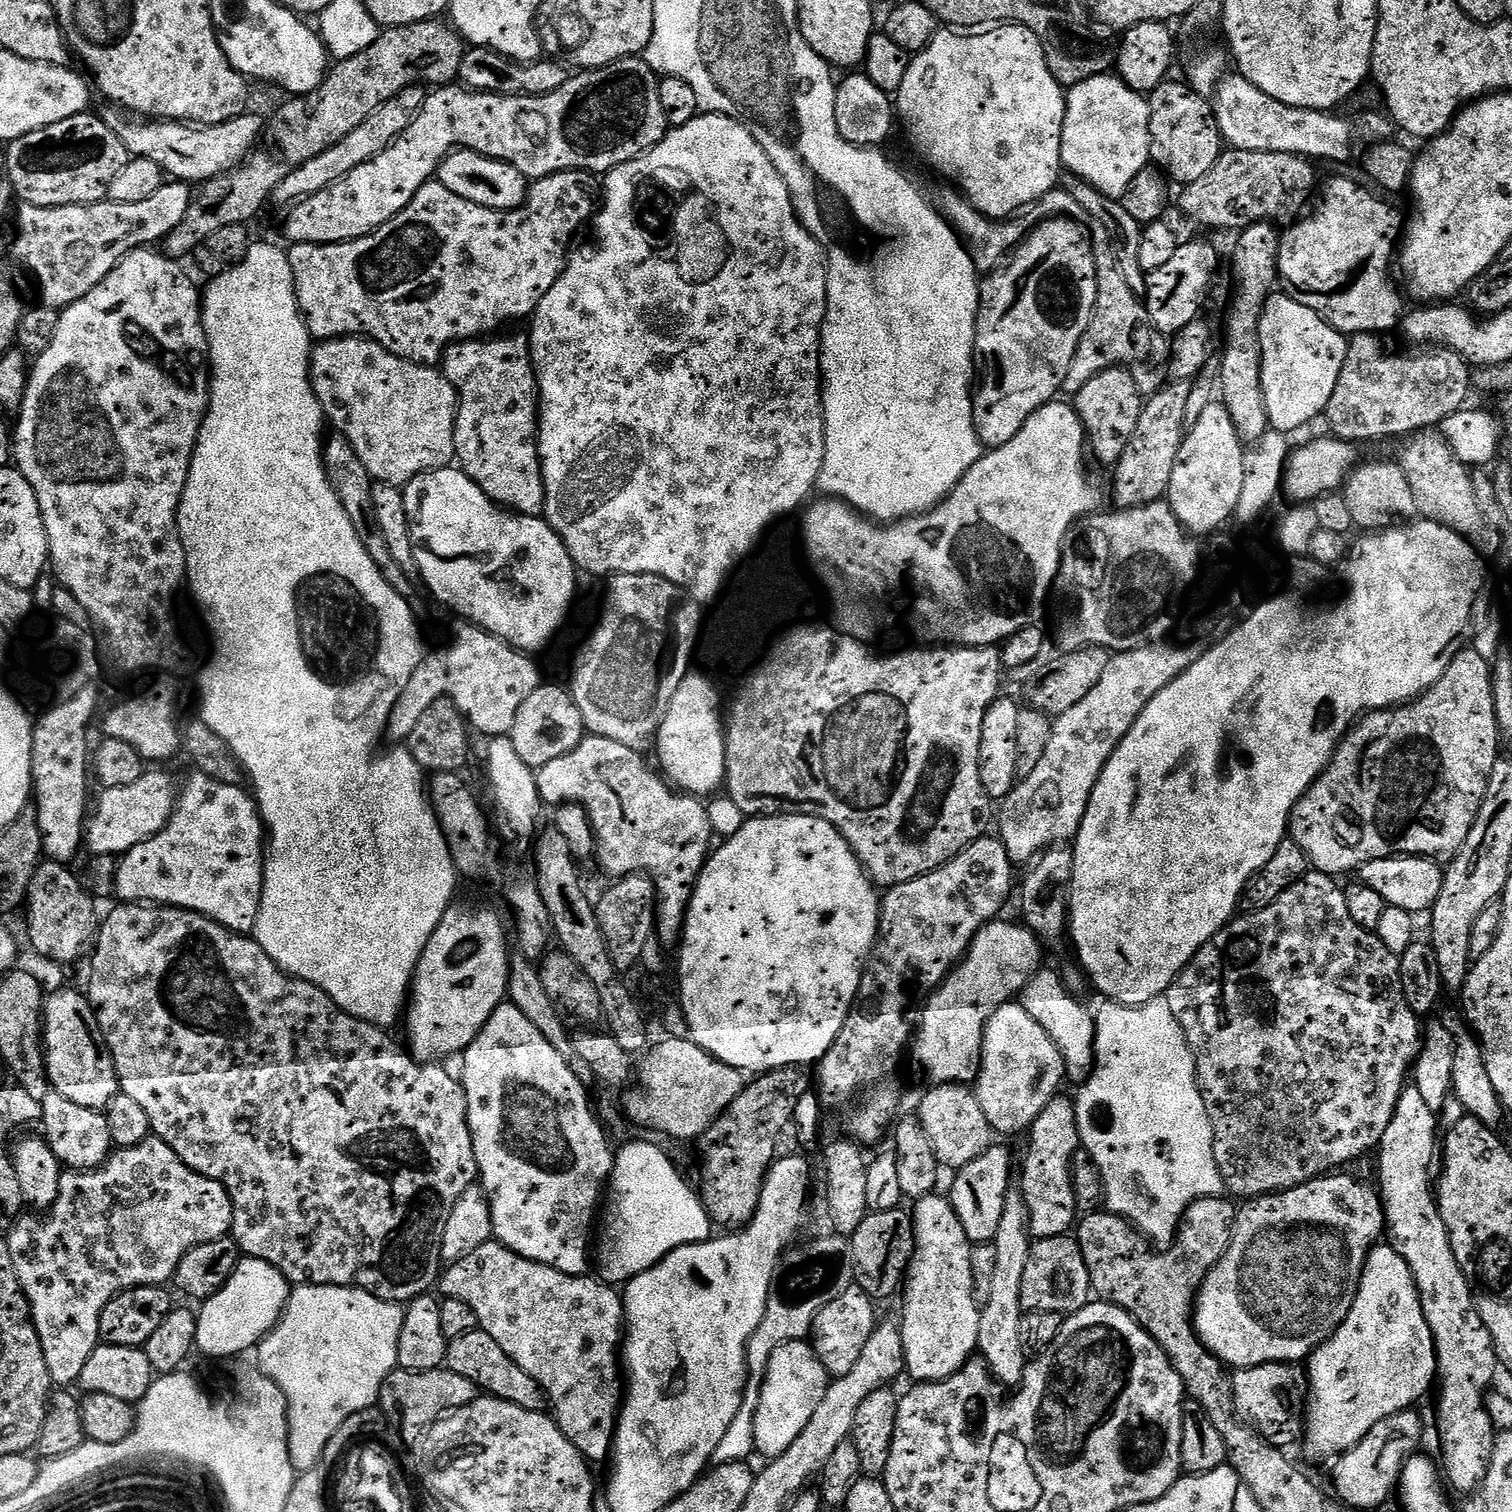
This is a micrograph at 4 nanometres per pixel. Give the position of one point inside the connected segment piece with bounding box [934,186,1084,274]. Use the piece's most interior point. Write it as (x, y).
(990, 243)

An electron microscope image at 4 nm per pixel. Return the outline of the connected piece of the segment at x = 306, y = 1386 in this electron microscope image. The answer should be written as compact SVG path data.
M302 1284L288 1293L284 1315L260 1341L254 1356L260 1359L259 1371L286 1394L288 1403L288 1449L297 1473L321 1467L326 1442L358 1410L373 1407L388 1376L398 1368L398 1334L402 1334L404 1308L378 1298L361 1288Z

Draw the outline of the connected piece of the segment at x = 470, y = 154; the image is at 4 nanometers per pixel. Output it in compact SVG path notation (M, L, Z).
M457 148L451 152L437 168L435 179L439 180L442 186L446 186L446 190L458 194L458 198L466 198L466 202L478 202L478 206L486 206L499 212L509 212L522 207L528 199L530 187L528 177L513 164L483 156L469 148Z

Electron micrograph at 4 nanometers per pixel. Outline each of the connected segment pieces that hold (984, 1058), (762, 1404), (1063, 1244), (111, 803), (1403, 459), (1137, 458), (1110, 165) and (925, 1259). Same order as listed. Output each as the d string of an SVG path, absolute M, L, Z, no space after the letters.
M1009 1002L992 1015L982 1038L980 1051L980 1073L974 1081L974 1091L978 1098L978 1106L982 1106L982 1114L986 1114L986 1122L990 1122L993 1133L1004 1136L1016 1136L1027 1133L1033 1122L1050 1106L1050 1102L1061 1091L1060 1083L1065 1083L1064 1059L1054 1046L1054 1038L1026 1014L1026 1010L1018 1002Z
M795 1340L774 1350L762 1383L764 1385L758 1388L760 1401L756 1407L754 1426L755 1451L761 1452L764 1458L775 1458L790 1450L790 1446L794 1446L794 1438L806 1430L806 1422L814 1418L814 1410L818 1410L822 1398L826 1398L830 1377L811 1343L808 1340Z
M1071 1235L1042 1238L1033 1243L1026 1258L1026 1270L1022 1273L1022 1306L1025 1312L1059 1312L1071 1314L1085 1308L1093 1299L1090 1270L1086 1270L1086 1258L1082 1258L1080 1244Z
M145 770L142 778L130 786L114 786L103 789L101 796L94 800L94 807L86 821L86 848L93 852L93 857L113 856L119 858L124 853L134 850L134 846L144 844L152 836L157 836L168 825L168 819L176 811L178 784L175 784L164 772Z
M1425 430L1413 433L1405 444L1398 463L1413 491L1417 515L1465 538L1478 531L1480 526L1483 527L1484 521L1476 504L1471 471L1453 454L1443 435L1434 430Z
M1189 380L1171 381L1145 401L1144 408L1139 414L1138 425L1135 426L1134 435L1130 438L1126 450L1123 451L1122 458L1114 466L1116 481L1112 484L1112 496L1116 499L1115 507L1117 509L1141 508L1167 497L1170 474L1174 474L1174 462L1178 459L1178 450L1184 440L1186 405L1187 399L1192 393L1192 385L1193 383Z
M1116 74L1086 78L1071 85L1066 92L1061 165L1103 196L1120 198L1138 172L1149 167L1151 109L1149 97L1126 86Z
M940 1194L923 1196L920 1200L915 1201L912 1221L914 1222L914 1230L916 1231L916 1249L912 1255L912 1262L908 1265L906 1279L902 1285L902 1297L904 1296L904 1320L902 1319L902 1331L904 1333L904 1366L907 1375L910 1374L913 1376L913 1381L932 1384L936 1380L950 1378L961 1366L973 1359L974 1353L977 1351L980 1343L981 1308L976 1305L976 1299L974 1298L974 1278L970 1270L970 1258L972 1257L974 1245L968 1240L966 1232L963 1230L962 1222L959 1221L958 1214L952 1208L951 1199L944 1197L943 1200Z

